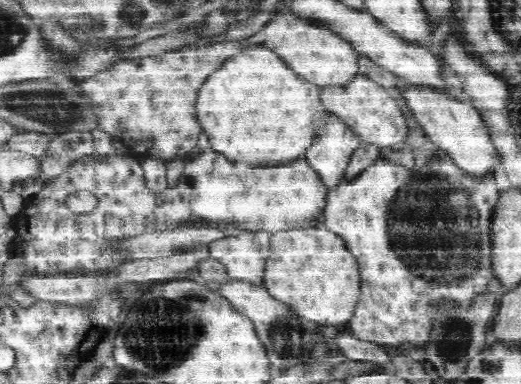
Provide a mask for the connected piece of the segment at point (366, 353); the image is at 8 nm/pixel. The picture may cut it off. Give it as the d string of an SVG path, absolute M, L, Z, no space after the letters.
M342 331L332 332L331 335L339 350L349 360L372 362L377 368L386 368L386 366L390 365L392 356L377 342L362 340L357 336Z

